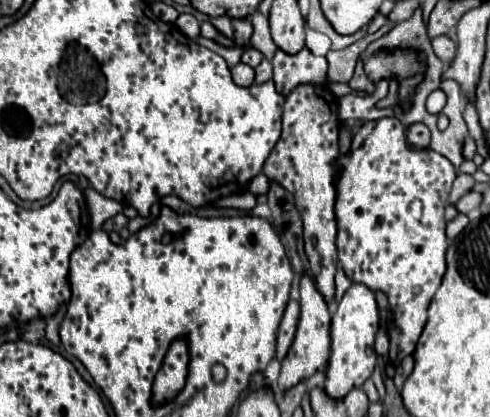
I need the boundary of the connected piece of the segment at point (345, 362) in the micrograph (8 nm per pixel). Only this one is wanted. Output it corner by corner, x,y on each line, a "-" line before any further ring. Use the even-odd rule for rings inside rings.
353,283
343,295
337,313
333,315
331,321
331,357
325,379
325,391
331,397
343,397
353,387
361,387
371,377
377,361
377,353
373,349
377,327
379,327
379,311
373,291
367,289
365,285

